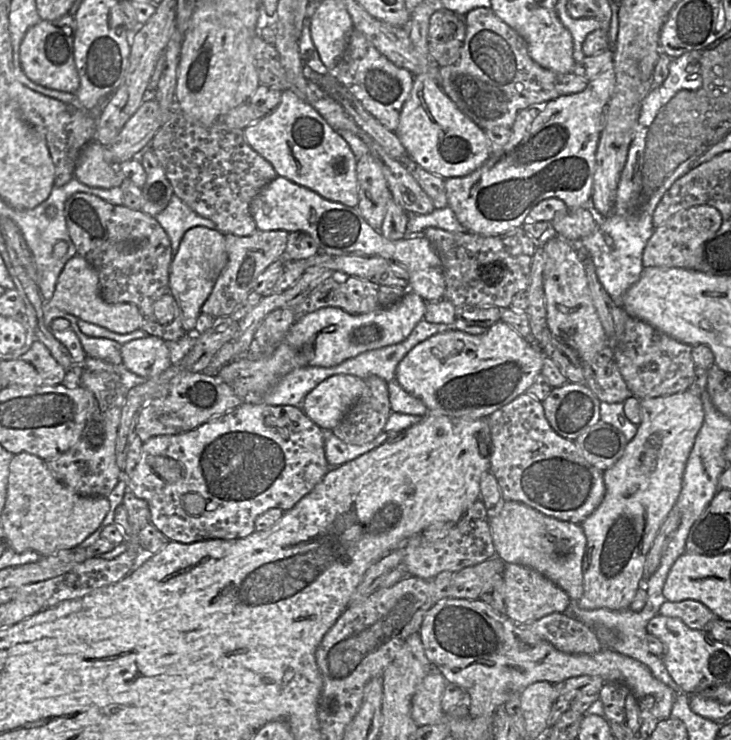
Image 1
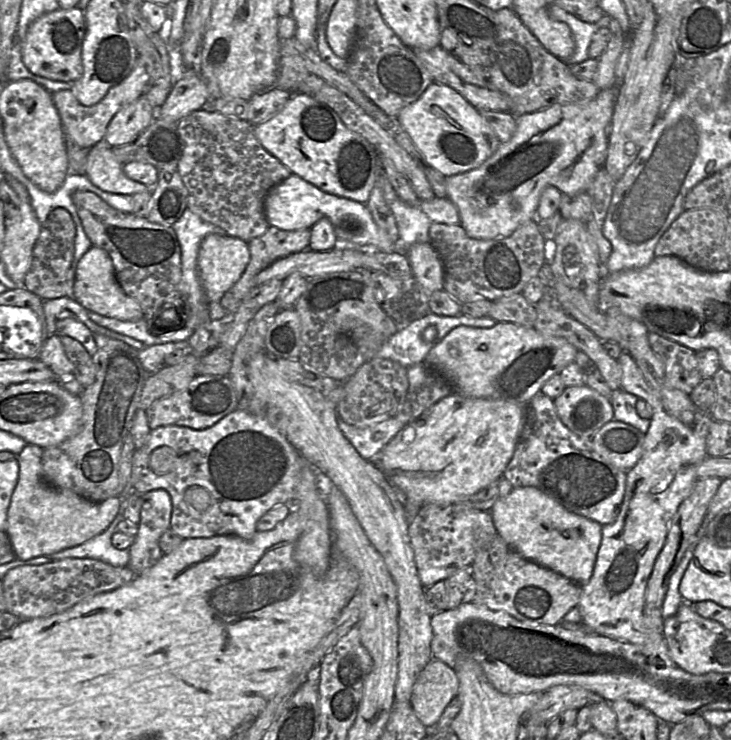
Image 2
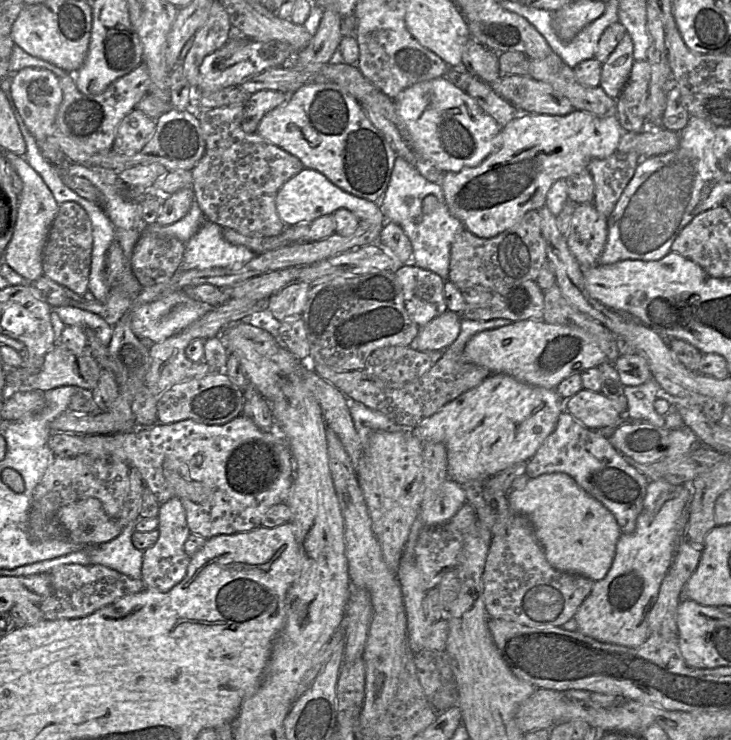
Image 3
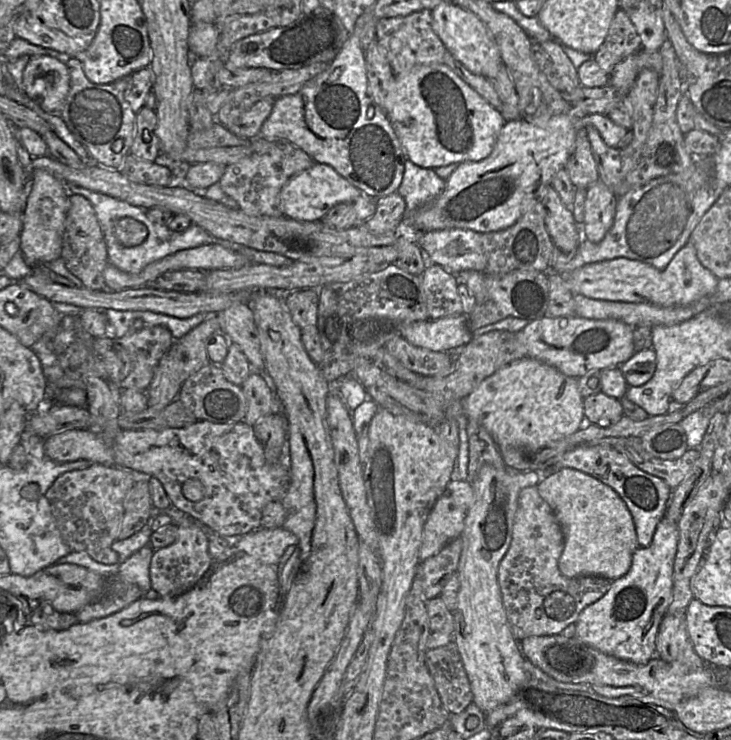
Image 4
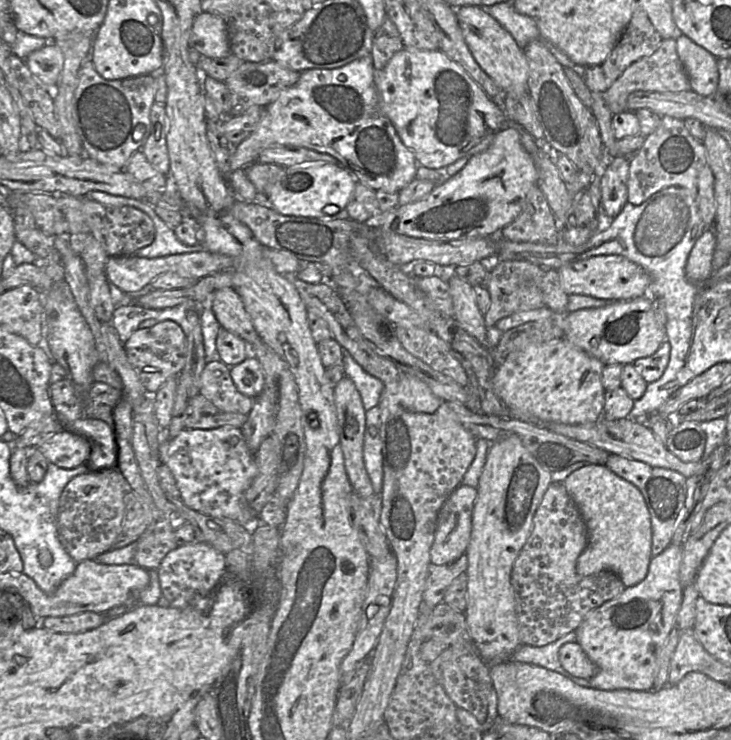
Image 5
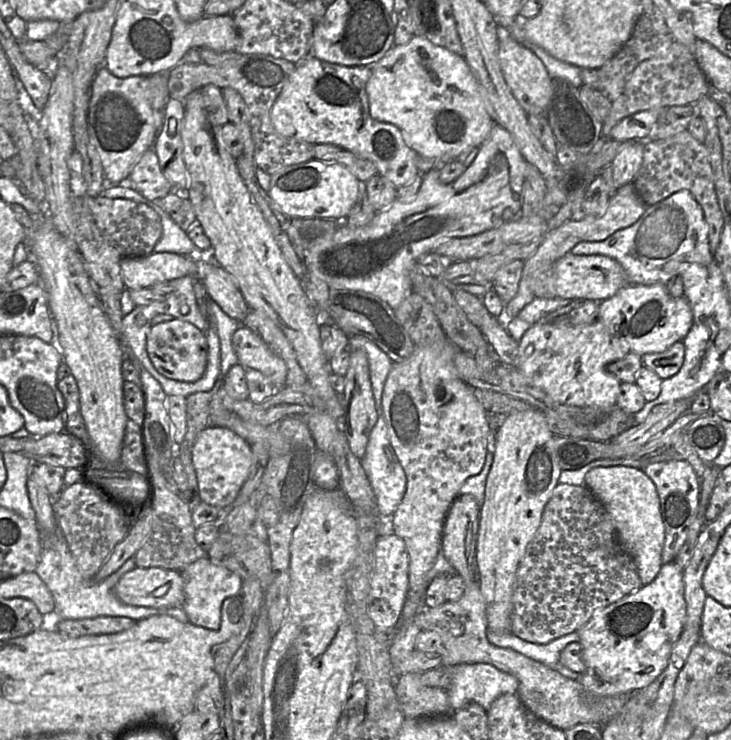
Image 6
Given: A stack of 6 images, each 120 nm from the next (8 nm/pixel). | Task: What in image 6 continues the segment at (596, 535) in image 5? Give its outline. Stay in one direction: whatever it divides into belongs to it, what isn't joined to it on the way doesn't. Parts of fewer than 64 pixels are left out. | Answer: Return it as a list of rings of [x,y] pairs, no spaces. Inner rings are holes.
[[[602,466],[586,473],[584,486],[611,517],[617,543],[633,559],[642,584],[652,582],[663,565],[661,555],[665,540],[659,496],[653,481],[641,469]]]

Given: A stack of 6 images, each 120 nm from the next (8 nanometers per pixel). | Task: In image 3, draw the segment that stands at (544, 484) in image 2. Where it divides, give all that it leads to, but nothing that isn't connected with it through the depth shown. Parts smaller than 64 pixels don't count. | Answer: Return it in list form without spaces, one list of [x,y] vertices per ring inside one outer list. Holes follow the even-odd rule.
[[[565,410],[554,431],[526,462],[525,475],[530,479],[555,472],[568,474],[584,491],[600,501],[614,515],[623,533],[630,534],[635,530],[650,480],[632,466],[609,439],[585,427]]]

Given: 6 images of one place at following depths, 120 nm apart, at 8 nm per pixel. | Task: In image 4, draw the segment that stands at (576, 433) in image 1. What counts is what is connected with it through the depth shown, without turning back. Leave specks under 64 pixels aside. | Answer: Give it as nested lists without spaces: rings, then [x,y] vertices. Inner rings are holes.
[[[602,392],[584,399],[584,415],[591,424],[609,427],[619,421],[623,414],[620,400]]]

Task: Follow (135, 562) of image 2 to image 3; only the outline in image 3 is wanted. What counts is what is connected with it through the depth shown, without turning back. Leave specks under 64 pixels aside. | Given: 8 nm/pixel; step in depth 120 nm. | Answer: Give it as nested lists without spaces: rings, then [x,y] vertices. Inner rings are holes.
[[[171,498],[160,505],[157,515],[159,524],[157,542],[143,551],[142,577],[145,588],[166,592],[180,583],[186,575],[191,556],[184,550],[184,544],[191,535],[185,510],[178,498]]]

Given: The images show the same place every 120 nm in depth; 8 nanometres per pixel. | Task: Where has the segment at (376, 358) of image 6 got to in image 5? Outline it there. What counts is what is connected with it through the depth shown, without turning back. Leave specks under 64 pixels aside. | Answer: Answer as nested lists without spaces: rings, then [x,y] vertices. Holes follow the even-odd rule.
[[[344,355],[344,374],[355,384],[365,410],[379,405],[384,384],[368,374],[350,355]]]

